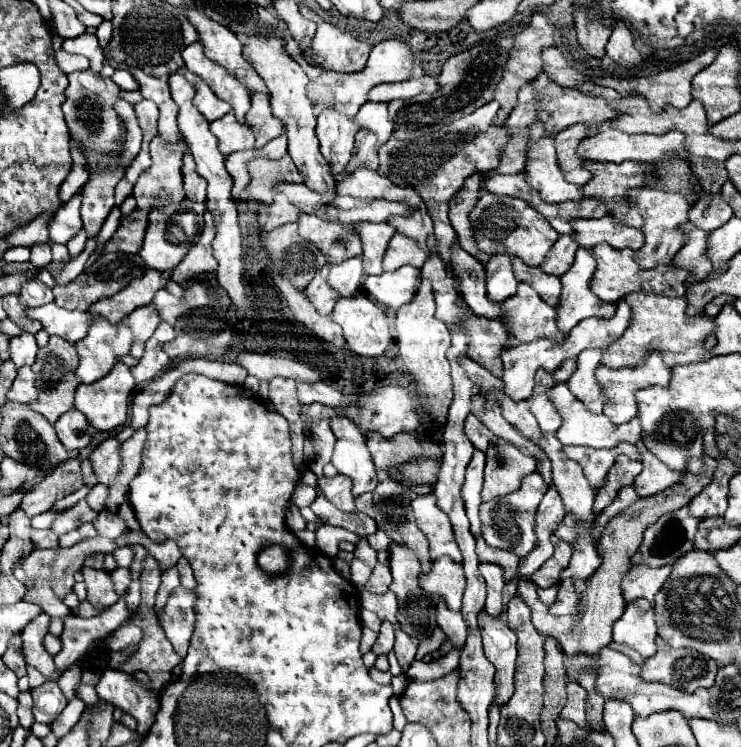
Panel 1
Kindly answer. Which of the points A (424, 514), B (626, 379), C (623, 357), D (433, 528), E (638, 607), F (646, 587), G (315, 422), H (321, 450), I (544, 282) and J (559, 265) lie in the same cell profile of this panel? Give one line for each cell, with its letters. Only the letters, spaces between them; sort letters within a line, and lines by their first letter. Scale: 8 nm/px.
A D
B
C
E
F
G H
I
J

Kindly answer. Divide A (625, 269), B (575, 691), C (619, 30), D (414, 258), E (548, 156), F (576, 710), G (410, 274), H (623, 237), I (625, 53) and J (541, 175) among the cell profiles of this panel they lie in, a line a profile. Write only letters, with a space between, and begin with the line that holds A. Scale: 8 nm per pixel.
A
B F
C I
D
E J
G
H

